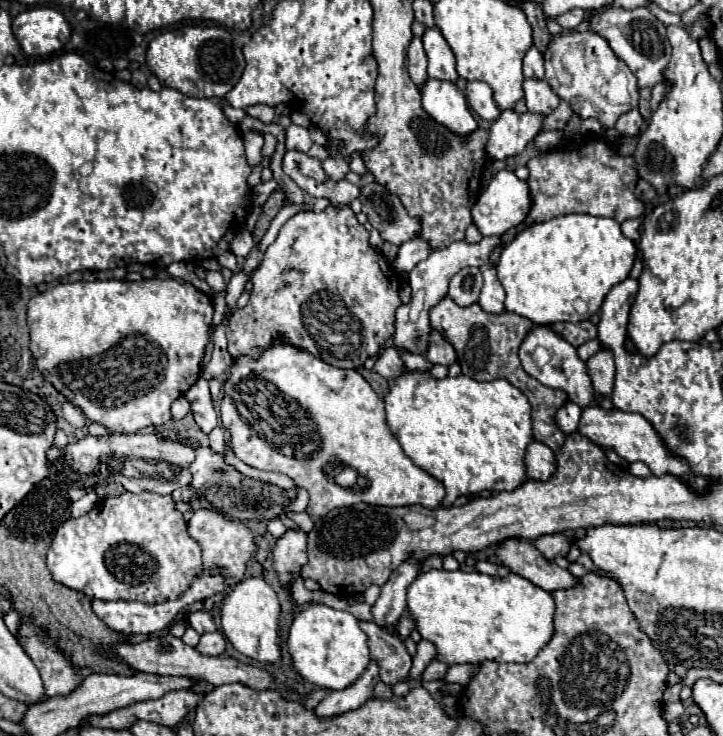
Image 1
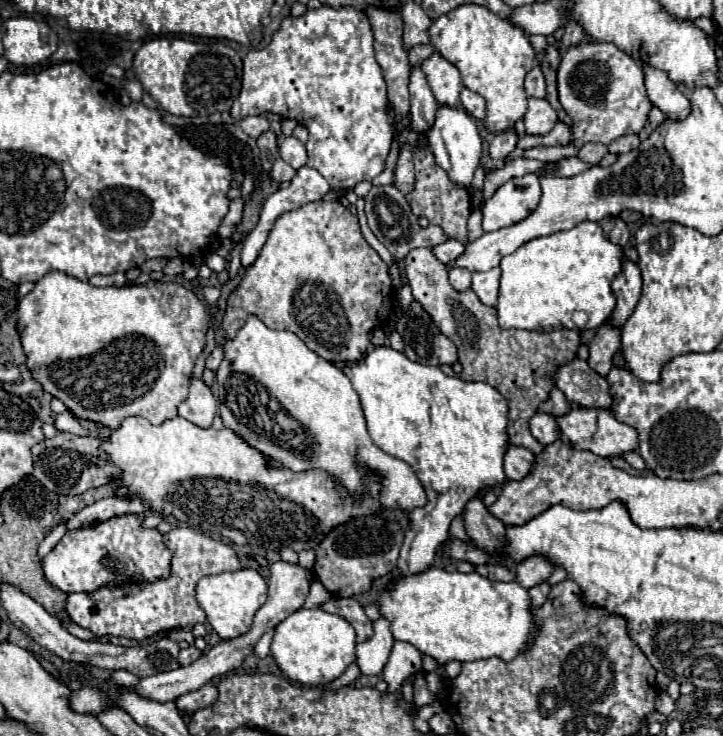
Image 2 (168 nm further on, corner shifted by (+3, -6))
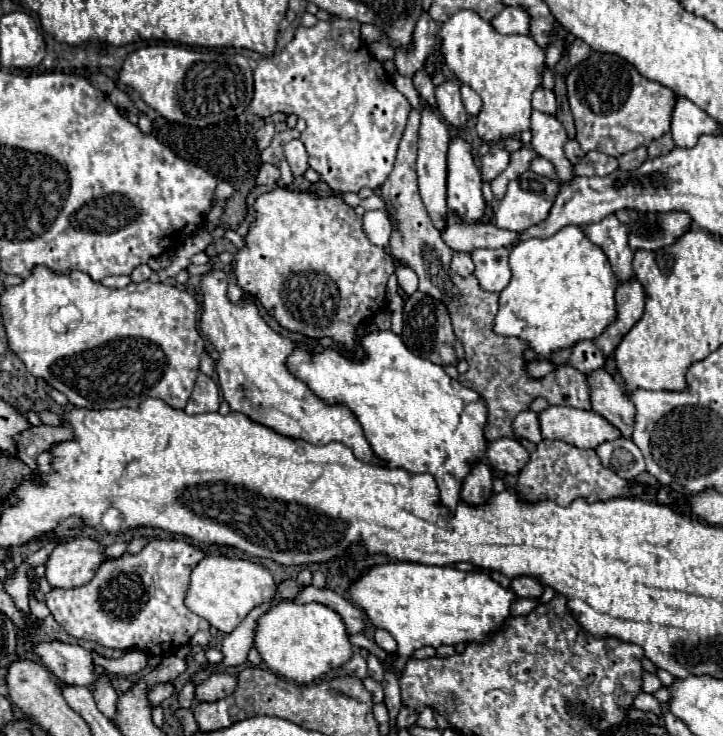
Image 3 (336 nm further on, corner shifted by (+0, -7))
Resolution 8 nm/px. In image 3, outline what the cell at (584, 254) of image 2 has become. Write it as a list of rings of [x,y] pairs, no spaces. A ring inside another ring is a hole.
[[[568,225],[546,239],[526,239],[514,245],[510,251],[510,269],[512,279],[508,287],[500,291],[500,309],[494,321],[494,333],[502,337],[524,339],[528,347],[538,355],[538,359],[548,359],[552,353],[572,347],[578,341],[594,341],[606,331],[610,323],[616,321],[614,291],[618,279],[604,251],[590,243],[584,231],[576,225]]]

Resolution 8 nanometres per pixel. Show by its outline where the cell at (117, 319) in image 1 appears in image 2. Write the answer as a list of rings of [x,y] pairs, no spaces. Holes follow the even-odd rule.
[[[49,272],[47,276],[43,276],[35,284],[35,290],[21,298],[17,314],[19,314],[17,328],[19,328],[21,344],[23,344],[23,350],[25,350],[25,356],[27,356],[27,368],[31,370],[33,378],[41,382],[45,392],[49,392],[53,398],[59,398],[73,416],[77,416],[81,420],[91,420],[91,422],[105,426],[109,430],[117,430],[127,416],[143,416],[155,426],[177,416],[177,406],[187,398],[193,366],[195,366],[197,356],[205,348],[205,332],[209,328],[209,316],[207,316],[203,302],[195,296],[193,290],[189,290],[181,284],[151,282],[149,286],[147,284],[133,284],[133,286],[121,286],[121,288],[115,288],[115,286],[97,288],[97,286],[91,286],[89,282],[81,282],[81,280],[71,278],[67,274],[61,274],[61,272]]]

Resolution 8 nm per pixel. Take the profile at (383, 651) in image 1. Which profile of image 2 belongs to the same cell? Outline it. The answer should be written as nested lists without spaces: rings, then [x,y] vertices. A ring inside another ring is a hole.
[[[331,598],[321,608],[331,612],[331,614],[345,618],[355,628],[357,642],[367,642],[371,638],[371,632],[373,632],[371,620],[365,616],[365,612],[357,600],[353,600],[353,598]]]

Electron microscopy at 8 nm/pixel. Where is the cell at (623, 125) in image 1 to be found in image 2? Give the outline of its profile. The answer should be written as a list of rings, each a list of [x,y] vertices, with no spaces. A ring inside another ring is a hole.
[[[625,134],[625,136],[621,136],[621,138],[617,138],[617,140],[613,140],[613,142],[609,144],[609,152],[625,154],[625,152],[637,148],[639,142],[641,142],[641,140],[639,140],[637,134]]]

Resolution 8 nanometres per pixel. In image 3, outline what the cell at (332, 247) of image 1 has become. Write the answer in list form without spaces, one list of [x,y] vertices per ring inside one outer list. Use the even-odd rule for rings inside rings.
[[[274,189],[262,193],[254,201],[254,221],[244,237],[244,247],[236,253],[234,275],[238,285],[254,295],[258,303],[272,315],[282,327],[298,331],[306,337],[330,337],[342,343],[350,353],[362,359],[362,351],[356,343],[356,327],[384,309],[384,293],[388,277],[394,273],[394,261],[384,251],[368,241],[362,231],[362,217],[354,213],[340,197],[318,197],[310,191]]]

